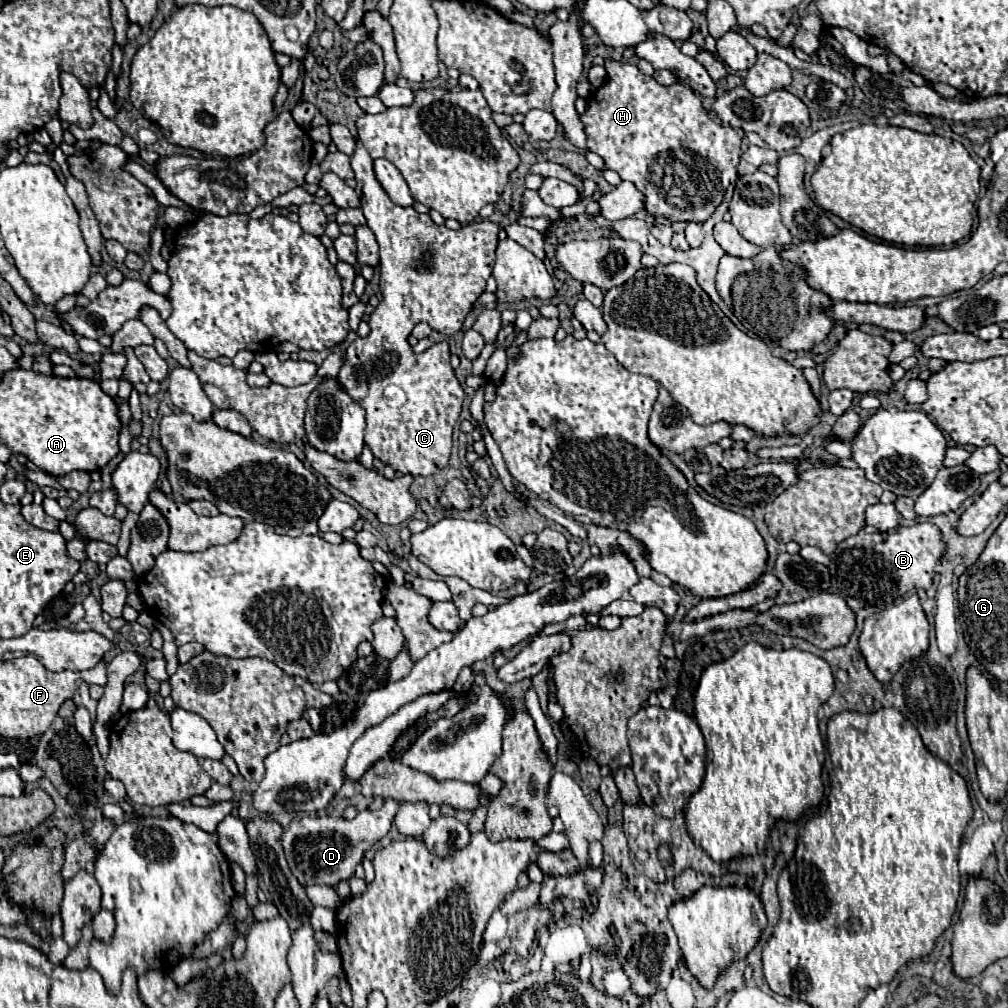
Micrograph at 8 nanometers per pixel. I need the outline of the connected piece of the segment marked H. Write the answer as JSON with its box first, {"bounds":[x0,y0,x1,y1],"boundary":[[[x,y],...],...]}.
{"bounds":[580,58,742,222],"boundary":[[[610,58],[610,60],[606,60],[604,68],[606,68],[606,74],[608,74],[606,84],[602,84],[598,90],[594,90],[594,94],[588,98],[588,110],[580,116],[580,120],[584,124],[584,132],[588,136],[588,148],[604,158],[608,170],[616,170],[622,180],[630,180],[630,182],[636,184],[638,190],[642,190],[642,194],[646,196],[646,212],[654,214],[656,218],[668,218],[672,222],[676,222],[676,220],[682,220],[682,222],[706,222],[714,214],[714,210],[720,206],[720,202],[724,198],[724,192],[730,186],[730,182],[734,182],[738,178],[736,168],[738,168],[740,154],[742,154],[742,150],[740,150],[742,138],[732,128],[716,124],[708,116],[708,112],[704,110],[700,96],[696,96],[690,86],[686,86],[682,82],[672,84],[672,86],[662,86],[652,76],[642,74],[636,64],[630,64],[630,62],[624,62],[624,60],[612,60]]]}

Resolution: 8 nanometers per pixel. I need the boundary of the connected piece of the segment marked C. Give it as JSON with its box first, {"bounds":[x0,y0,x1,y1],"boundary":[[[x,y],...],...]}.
{"bounds":[338,140,500,476],"boundary":[[[356,140],[356,148],[350,156],[350,162],[358,182],[356,194],[360,196],[360,208],[380,246],[382,300],[370,314],[370,334],[366,338],[354,340],[354,350],[350,350],[348,346],[346,362],[340,368],[338,380],[342,382],[344,390],[366,410],[368,426],[364,442],[372,448],[374,456],[392,466],[396,472],[432,476],[448,464],[452,448],[452,428],[460,416],[464,392],[460,382],[454,378],[450,360],[444,360],[440,356],[436,356],[436,360],[428,360],[434,356],[426,356],[426,360],[422,360],[422,354],[412,352],[408,336],[412,334],[412,328],[418,322],[426,322],[433,330],[446,335],[454,335],[460,330],[460,316],[466,316],[470,312],[478,296],[486,290],[488,278],[492,276],[500,226],[496,226],[494,222],[474,222],[460,230],[438,226],[432,222],[428,214],[418,214],[414,208],[402,208],[390,200],[390,196],[378,184],[372,170],[372,158],[360,140]]]}

